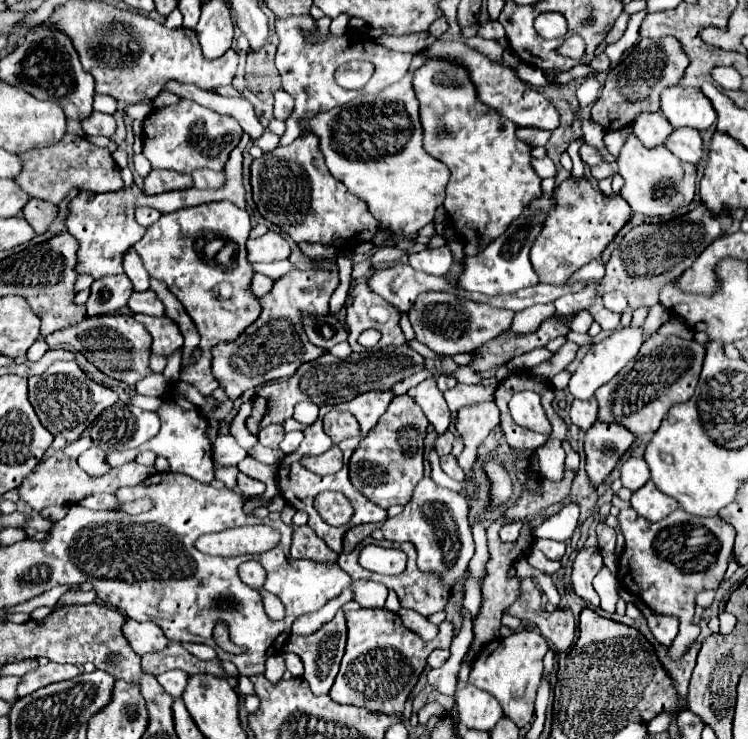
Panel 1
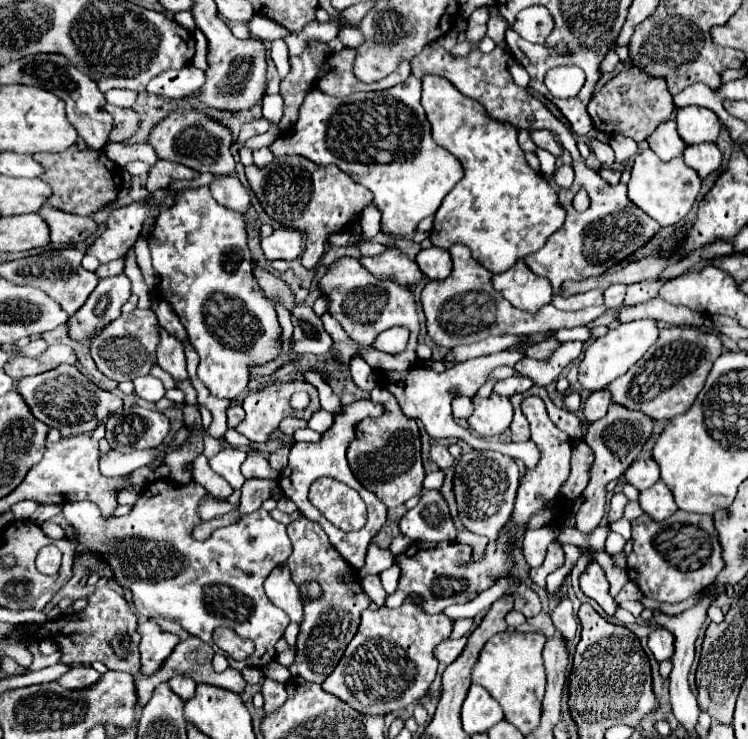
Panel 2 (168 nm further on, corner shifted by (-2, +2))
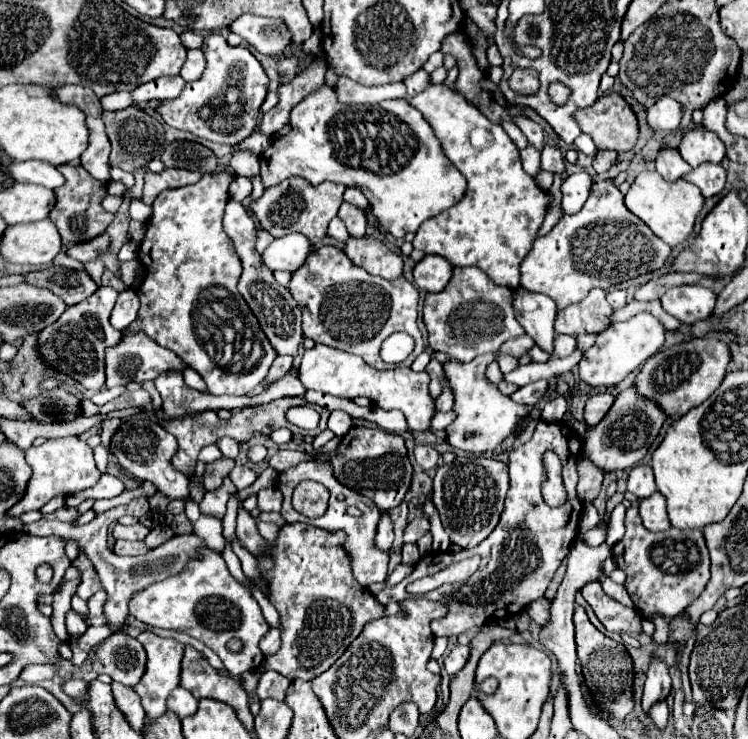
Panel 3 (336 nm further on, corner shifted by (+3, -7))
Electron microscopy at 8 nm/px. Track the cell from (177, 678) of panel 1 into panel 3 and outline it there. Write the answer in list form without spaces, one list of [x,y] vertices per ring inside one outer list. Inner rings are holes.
[[[182,687],[174,689],[174,693],[170,693],[166,705],[168,705],[168,709],[174,711],[180,719],[192,715],[192,713],[198,709],[198,701],[196,701],[196,697],[190,695],[190,691],[186,691],[186,689],[182,689]]]

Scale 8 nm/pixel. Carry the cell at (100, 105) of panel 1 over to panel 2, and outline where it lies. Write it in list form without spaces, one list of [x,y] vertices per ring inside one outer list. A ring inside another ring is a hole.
[[[107,90],[105,100],[115,106],[133,106],[137,98],[135,90]]]

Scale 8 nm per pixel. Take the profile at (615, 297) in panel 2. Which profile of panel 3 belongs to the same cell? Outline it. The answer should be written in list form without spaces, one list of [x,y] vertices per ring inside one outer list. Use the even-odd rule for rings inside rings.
[[[620,289],[608,292],[606,299],[614,310],[621,309],[627,304],[626,292]]]

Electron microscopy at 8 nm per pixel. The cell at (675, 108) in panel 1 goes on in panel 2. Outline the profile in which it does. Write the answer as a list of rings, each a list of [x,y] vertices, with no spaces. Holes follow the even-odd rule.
[[[681,108],[675,116],[679,136],[687,144],[703,144],[703,142],[717,142],[721,122],[709,108]]]

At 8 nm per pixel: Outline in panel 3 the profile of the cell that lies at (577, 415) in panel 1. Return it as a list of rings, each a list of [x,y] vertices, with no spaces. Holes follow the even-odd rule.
[[[610,393],[592,395],[586,401],[586,407],[584,407],[584,421],[586,421],[586,425],[590,425],[590,427],[598,425],[598,421],[608,413],[612,403],[614,403],[614,397]]]

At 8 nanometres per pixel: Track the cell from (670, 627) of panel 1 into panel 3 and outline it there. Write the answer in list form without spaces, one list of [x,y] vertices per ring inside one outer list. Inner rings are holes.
[[[652,655],[650,667],[648,667],[648,679],[644,685],[644,695],[642,695],[642,707],[644,711],[650,709],[650,705],[670,693],[670,671],[664,659],[658,655]]]

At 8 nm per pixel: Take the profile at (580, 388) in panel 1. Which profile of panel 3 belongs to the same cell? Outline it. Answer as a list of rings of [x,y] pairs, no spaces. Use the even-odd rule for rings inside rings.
[[[640,313],[624,323],[616,323],[608,329],[604,329],[596,343],[584,353],[580,365],[578,365],[578,375],[580,381],[584,381],[590,387],[610,387],[620,383],[628,373],[638,369],[648,357],[658,353],[664,345],[664,325],[654,319],[650,313]]]

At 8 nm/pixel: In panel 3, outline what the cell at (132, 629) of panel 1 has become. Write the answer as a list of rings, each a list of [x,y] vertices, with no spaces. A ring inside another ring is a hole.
[[[140,633],[138,641],[144,645],[148,659],[146,659],[146,671],[140,679],[140,683],[134,685],[134,691],[140,695],[142,707],[148,715],[148,719],[154,719],[166,711],[166,697],[180,683],[180,659],[182,659],[184,647],[176,639],[166,639],[166,637],[154,635],[154,633]]]

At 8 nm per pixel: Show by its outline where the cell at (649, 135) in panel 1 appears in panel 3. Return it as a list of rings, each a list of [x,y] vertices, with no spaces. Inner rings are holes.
[[[660,149],[656,155],[656,171],[666,181],[676,181],[690,171],[690,165],[682,161],[682,155],[678,153],[678,149]]]

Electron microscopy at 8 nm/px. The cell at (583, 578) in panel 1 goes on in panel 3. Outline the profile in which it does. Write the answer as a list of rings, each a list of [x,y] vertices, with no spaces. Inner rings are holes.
[[[598,581],[586,583],[582,587],[582,597],[590,603],[590,607],[596,613],[596,617],[602,621],[602,625],[608,631],[616,631],[616,633],[622,633],[622,631],[640,633],[642,615],[636,609],[628,609],[628,607],[616,603],[614,599],[610,599],[602,591],[602,585]]]

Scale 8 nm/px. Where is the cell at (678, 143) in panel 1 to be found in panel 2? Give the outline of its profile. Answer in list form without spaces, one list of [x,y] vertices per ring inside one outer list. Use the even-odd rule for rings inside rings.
[[[697,144],[697,146],[687,146],[685,148],[683,160],[701,178],[707,178],[709,174],[713,174],[721,168],[723,156],[721,156],[721,152],[715,144]]]

